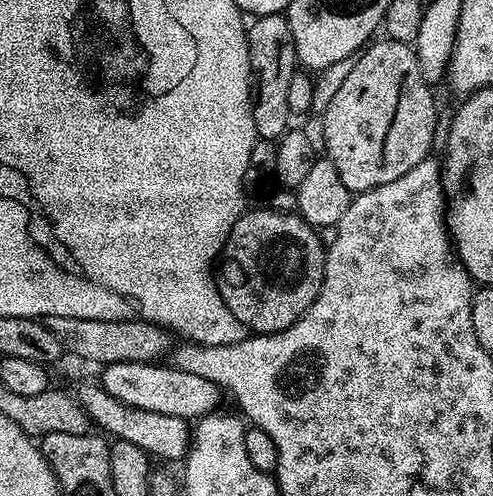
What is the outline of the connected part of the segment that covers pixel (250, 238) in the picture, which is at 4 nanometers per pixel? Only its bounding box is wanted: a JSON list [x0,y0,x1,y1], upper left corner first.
[218,209,325,334]

